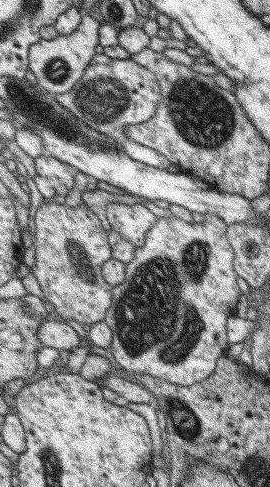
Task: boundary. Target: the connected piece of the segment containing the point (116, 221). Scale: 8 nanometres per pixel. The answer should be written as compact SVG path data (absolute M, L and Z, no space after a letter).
M117 202L107 204L106 224L108 228L119 231L137 248L145 245L147 234L159 218L153 211L139 203L133 206Z

